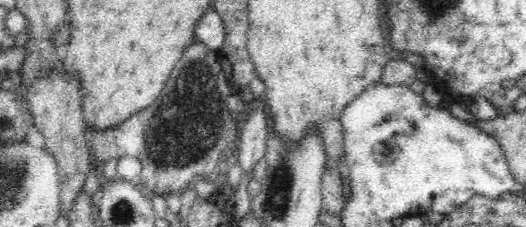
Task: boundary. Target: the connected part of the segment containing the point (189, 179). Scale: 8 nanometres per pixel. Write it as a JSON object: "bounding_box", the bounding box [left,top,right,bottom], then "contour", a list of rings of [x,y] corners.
{"bounding_box":[84,41,239,196],"contour":[[[193,41],[186,47],[162,94],[150,108],[134,114],[130,120],[109,131],[92,131],[88,128],[84,130],[92,159],[94,162],[104,163],[110,159],[119,160],[123,156],[138,159],[142,172],[138,174],[137,183],[147,186],[158,196],[180,194],[188,186],[193,187],[200,179],[212,180],[219,173],[222,152],[225,148],[230,148],[238,136],[239,126],[232,120],[226,103],[226,98],[232,91],[232,85],[224,77],[215,51],[210,50],[204,43]]]}

